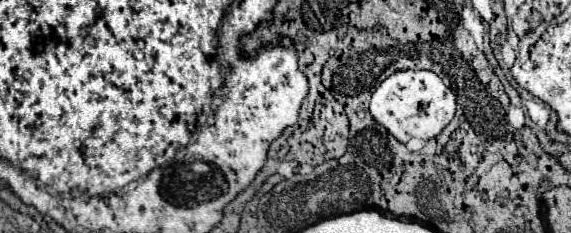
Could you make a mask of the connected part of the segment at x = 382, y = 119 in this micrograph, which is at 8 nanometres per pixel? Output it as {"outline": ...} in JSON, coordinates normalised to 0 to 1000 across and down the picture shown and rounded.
{"outline":[[[699,305],[678,330],[653,399],[646,485],[671,536],[699,614],[713,614],[730,588],[751,605],[765,588],[797,494],[793,391],[755,305]]]}

